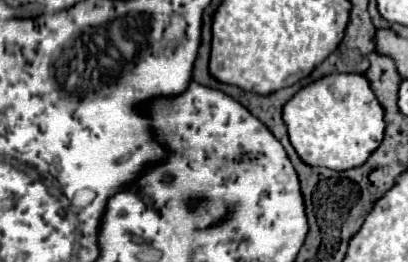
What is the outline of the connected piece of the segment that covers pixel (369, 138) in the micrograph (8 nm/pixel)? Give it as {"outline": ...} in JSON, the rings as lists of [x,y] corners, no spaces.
{"outline":[[[323,75],[301,87],[283,107],[283,121],[297,155],[311,167],[335,171],[363,165],[383,139],[383,107],[365,75]]]}

